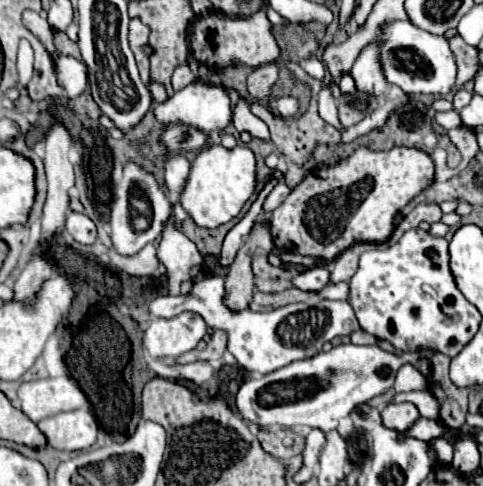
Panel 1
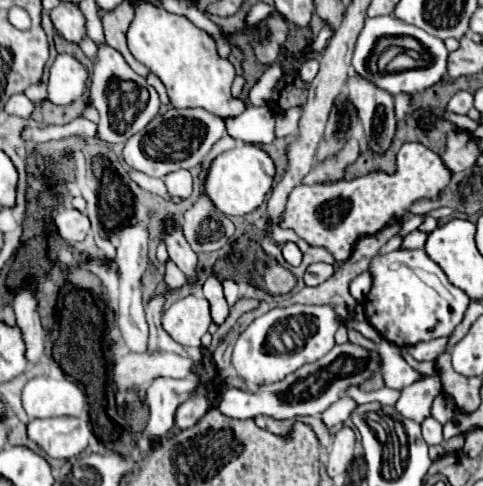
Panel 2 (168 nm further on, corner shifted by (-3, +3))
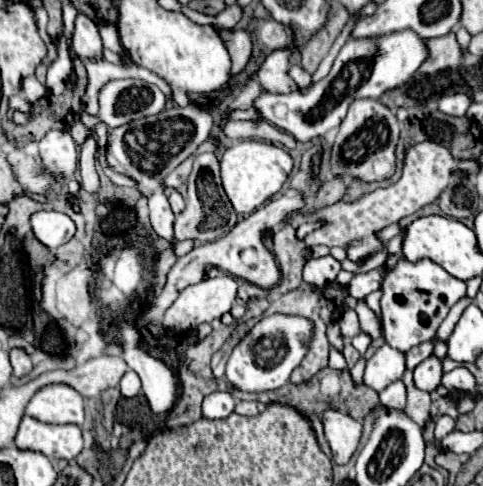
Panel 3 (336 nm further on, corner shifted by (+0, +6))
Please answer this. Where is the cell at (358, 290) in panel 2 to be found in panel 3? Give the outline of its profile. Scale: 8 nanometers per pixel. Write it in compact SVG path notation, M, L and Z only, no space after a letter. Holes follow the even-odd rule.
M381 266L381 268L377 268L377 270L371 270L371 272L367 272L367 274L355 274L355 276L351 278L347 290L349 290L349 294L351 294L353 298L359 300L359 298L365 298L367 294L371 294L373 290L381 288L383 278L385 278L385 266Z

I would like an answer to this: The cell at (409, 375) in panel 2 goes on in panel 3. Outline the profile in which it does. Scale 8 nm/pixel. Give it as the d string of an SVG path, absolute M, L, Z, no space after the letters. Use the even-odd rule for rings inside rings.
M385 344L367 360L363 384L373 388L375 392L381 392L391 382L401 380L403 372L405 372L405 354L393 350L389 344Z

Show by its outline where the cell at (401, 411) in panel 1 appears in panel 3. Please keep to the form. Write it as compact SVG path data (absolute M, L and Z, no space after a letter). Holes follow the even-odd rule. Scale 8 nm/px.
M431 354L415 368L415 386L423 392L433 392L441 384L441 374L441 360Z

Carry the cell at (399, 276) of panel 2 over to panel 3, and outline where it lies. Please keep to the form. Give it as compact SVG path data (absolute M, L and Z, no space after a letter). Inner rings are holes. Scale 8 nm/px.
M399 258L397 266L385 276L381 290L383 336L391 348L407 354L413 346L435 336L439 324L449 314L449 308L465 296L467 284L459 278L453 278L439 264L427 258L419 260L417 264L409 264L405 258Z

